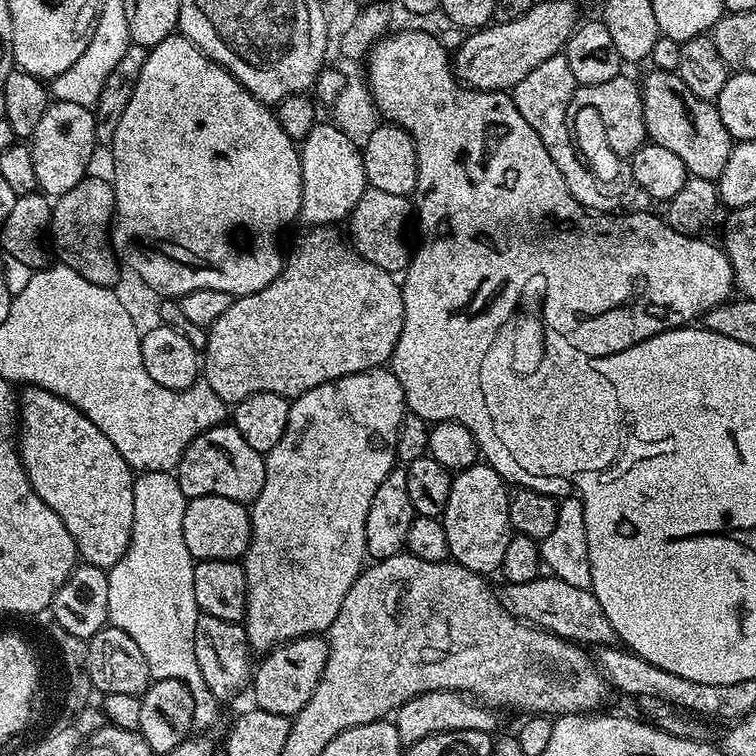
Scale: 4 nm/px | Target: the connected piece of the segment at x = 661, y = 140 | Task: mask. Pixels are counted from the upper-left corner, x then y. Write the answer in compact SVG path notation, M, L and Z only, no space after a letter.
M658 70L649 73L640 84L649 139L677 154L689 175L707 180L719 179L729 161L734 141L722 124L715 105L694 95L679 73Z

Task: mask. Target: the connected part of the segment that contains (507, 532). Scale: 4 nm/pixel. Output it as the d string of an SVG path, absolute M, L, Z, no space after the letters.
M477 462L452 477L450 498L446 500L446 510L442 517L448 554L455 563L471 572L489 574L499 570L506 546L514 535L508 513L510 488L504 485L499 474L497 469L486 462Z

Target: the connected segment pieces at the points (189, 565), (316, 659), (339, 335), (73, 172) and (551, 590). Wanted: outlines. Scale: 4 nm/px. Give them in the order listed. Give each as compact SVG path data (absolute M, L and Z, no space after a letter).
M172 472L139 473L132 481L132 489L134 490L132 540L123 558L112 568L107 569L110 586L108 618L111 627L126 630L126 634L130 634L134 642L138 642L138 650L142 650L146 658L148 675L152 680L174 678L181 680L188 687L194 698L193 729L212 728L218 720L221 705L214 698L214 694L210 694L210 686L206 686L206 678L202 678L200 659L196 656L198 621L202 613L197 608L194 598L194 570L197 561L193 560L190 550L186 550L186 538L182 538L182 518L188 500L182 494L179 479Z
M323 635L299 636L296 640L290 640L269 651L263 657L260 669L255 669L250 680L250 689L255 707L264 712L295 718L310 702L310 698L316 689L316 683L320 681L322 670L326 666L328 657L328 641Z
M308 230L308 233L293 246L292 253L287 253L284 268L278 274L278 278L270 282L270 286L254 294L235 297L230 310L226 310L226 314L222 314L222 318L218 318L218 322L214 322L212 327L207 329L208 347L202 352L202 376L208 387L212 388L214 394L218 394L218 398L222 398L225 404L235 406L239 400L244 400L255 392L273 392L279 396L295 398L306 394L306 390L314 390L331 380L359 372L369 372L372 368L383 368L391 361L404 325L404 294L397 277L374 266L374 262L366 262L366 258L359 256L347 239L339 240L338 237L327 236L324 232L327 231Z
M65 100L49 103L46 114L42 114L41 120L38 121L38 130L34 130L30 137L37 189L49 198L66 194L66 190L74 190L74 186L78 186L78 182L82 182L82 178L88 175L88 163L96 145L96 117L92 108L78 106L78 102Z
M548 574L543 578L537 578L530 582L508 584L505 589L504 596L502 592L503 605L521 621L537 625L546 629L547 632L553 632L555 636L562 636L565 640L579 642L584 646L593 646L592 644L596 644L595 646L608 646L617 639L616 631L610 626L610 618L606 618L598 598L587 587L562 582L556 579L555 576Z

